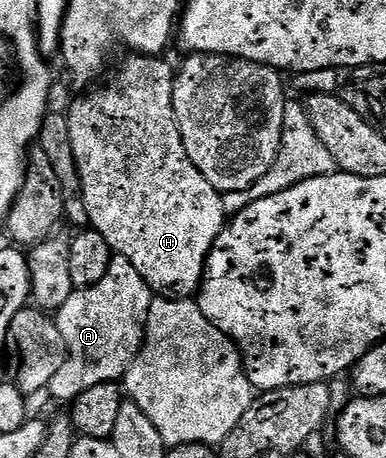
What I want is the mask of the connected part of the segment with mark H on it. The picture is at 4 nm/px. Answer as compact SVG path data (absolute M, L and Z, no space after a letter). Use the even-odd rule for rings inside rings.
M133 53L120 66L120 71L112 78L112 84L94 94L88 94L80 98L68 110L68 142L72 145L72 158L76 161L76 170L80 173L80 194L84 197L84 210L88 213L91 229L102 232L106 236L106 242L116 254L126 256L134 268L146 280L146 284L157 295L175 296L177 298L192 298L199 291L200 279L204 277L204 265L208 262L208 253L212 250L213 244L225 228L226 215L224 213L224 199L220 191L215 190L194 168L190 156L186 156L186 144L182 144L182 132L178 128L178 120L174 112L174 84L176 75L173 67L168 67L163 57L151 54Z

